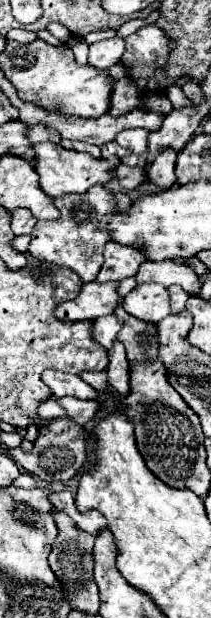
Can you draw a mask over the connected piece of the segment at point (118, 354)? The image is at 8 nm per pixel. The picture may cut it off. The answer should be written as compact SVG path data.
M119 340L113 342L113 348L107 352L109 366L107 366L107 382L121 394L129 394L129 362L125 358L125 348Z

